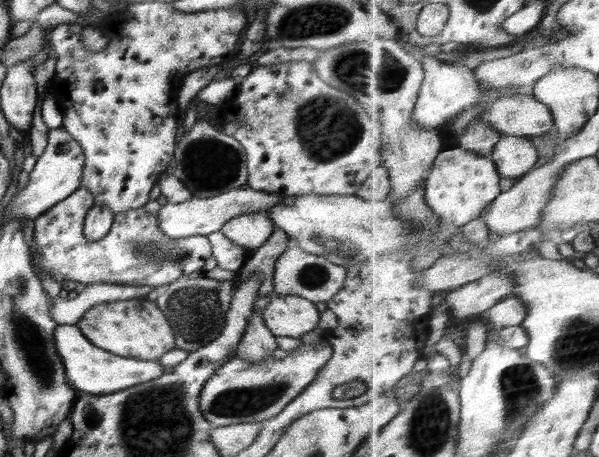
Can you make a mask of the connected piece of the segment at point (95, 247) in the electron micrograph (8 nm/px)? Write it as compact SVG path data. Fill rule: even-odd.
M79 188L74 191L69 197L62 200L61 202L56 203L54 207L50 207L46 213L42 215L38 215L38 219L34 222L34 240L36 240L36 247L38 249L39 255L34 256L35 253L31 249L31 254L33 257L33 268L36 269L36 272L48 272L52 275L54 280L62 283L64 280L70 281L79 281L80 283L94 283L94 282L102 282L102 283L114 283L120 285L129 285L129 286L144 286L150 285L157 289L162 289L166 285L172 283L174 280L178 278L182 278L184 276L188 276L189 274L197 275L203 272L203 268L207 259L213 256L211 251L211 245L209 239L205 236L196 235L194 237L182 237L180 239L168 239L160 229L158 229L158 217L153 216L152 213L146 213L146 209L140 207L135 210L126 211L126 213L118 213L113 219L113 224L111 228L108 230L108 233L99 239L98 241L90 241L90 239L86 239L86 235L84 235L84 218L86 218L87 211L94 205L93 196L83 188Z

